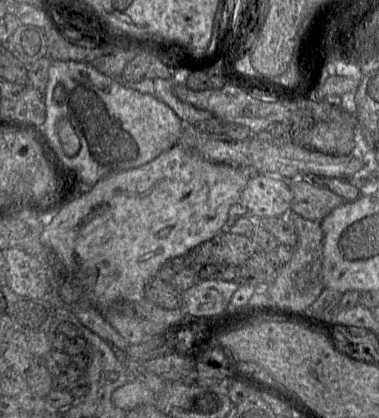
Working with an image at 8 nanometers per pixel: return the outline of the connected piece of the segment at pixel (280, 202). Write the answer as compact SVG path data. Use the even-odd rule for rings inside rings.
M252 173L238 203L245 205L249 210L249 214L255 219L292 216L290 181L279 175Z

